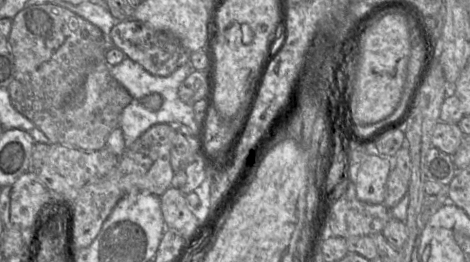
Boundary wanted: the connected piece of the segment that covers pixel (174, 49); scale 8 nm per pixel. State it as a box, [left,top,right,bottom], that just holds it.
[111,19,191,77]

